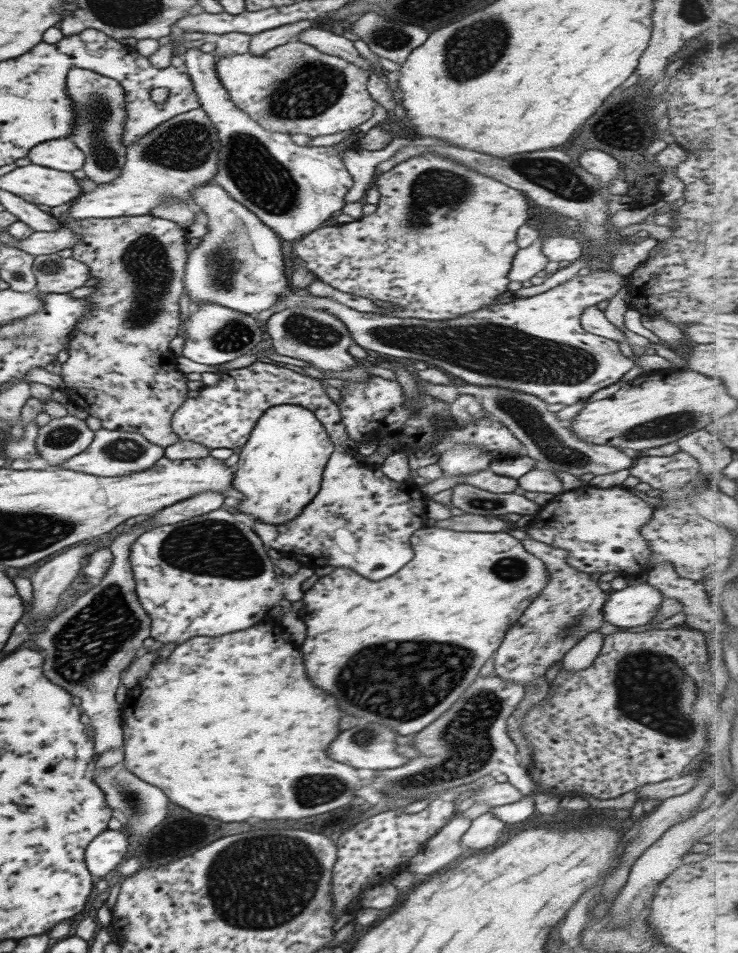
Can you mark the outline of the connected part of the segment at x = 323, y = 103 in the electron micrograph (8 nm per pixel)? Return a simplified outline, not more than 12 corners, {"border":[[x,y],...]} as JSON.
{"border":[[297,39],[222,56],[230,101],[269,132],[337,134],[377,104],[367,70]]}

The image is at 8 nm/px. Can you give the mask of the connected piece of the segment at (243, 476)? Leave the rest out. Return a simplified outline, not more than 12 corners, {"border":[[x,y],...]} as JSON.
{"border":[[267,408],[240,448],[232,511],[291,520],[334,444],[310,410]]}

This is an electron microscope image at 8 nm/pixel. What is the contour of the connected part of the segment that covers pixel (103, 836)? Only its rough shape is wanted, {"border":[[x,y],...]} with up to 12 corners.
{"border":[[107,828],[83,860],[94,879],[117,868],[127,851],[123,830]]}

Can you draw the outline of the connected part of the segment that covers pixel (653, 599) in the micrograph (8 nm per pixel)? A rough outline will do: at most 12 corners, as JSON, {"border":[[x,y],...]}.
{"border":[[646,582],[606,596],[602,617],[619,628],[656,615],[662,594]]}

